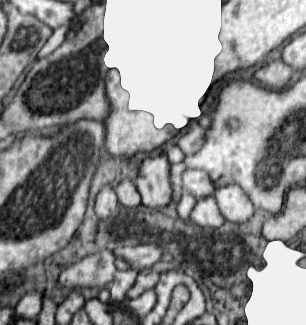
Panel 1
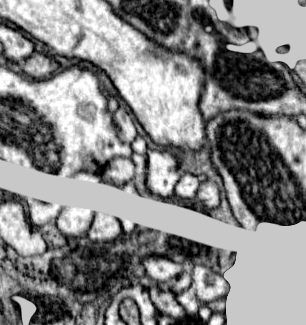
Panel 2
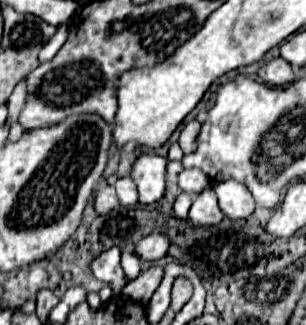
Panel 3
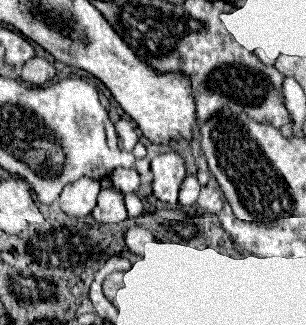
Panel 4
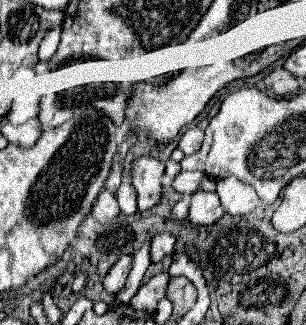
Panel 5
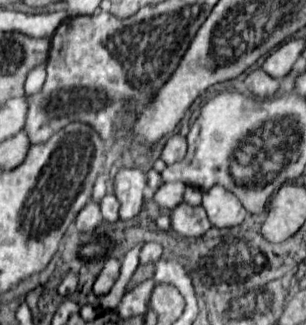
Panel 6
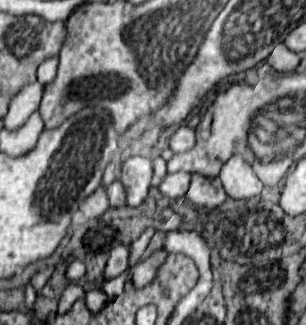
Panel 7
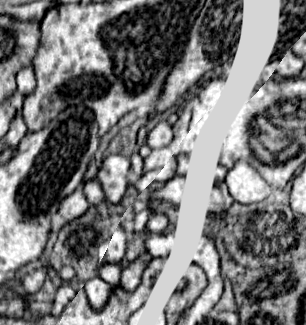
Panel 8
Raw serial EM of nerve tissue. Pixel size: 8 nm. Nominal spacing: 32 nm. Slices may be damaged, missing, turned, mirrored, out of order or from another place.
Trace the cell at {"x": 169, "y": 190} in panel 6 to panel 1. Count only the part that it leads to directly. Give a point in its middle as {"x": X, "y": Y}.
{"x": 196, "y": 182}

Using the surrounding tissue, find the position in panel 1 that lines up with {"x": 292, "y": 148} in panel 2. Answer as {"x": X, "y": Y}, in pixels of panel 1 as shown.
{"x": 23, "y": 162}

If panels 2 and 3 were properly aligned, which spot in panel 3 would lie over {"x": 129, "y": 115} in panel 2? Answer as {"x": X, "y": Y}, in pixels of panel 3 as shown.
{"x": 186, "y": 126}

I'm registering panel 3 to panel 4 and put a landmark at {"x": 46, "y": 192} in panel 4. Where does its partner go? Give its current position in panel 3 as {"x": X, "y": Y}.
{"x": 268, "y": 191}

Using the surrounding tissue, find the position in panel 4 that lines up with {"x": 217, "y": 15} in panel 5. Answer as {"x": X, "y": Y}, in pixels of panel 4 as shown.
{"x": 94, "y": 26}

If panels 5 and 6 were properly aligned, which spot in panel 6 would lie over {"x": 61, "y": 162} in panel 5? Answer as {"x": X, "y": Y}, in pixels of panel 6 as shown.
{"x": 46, "y": 180}

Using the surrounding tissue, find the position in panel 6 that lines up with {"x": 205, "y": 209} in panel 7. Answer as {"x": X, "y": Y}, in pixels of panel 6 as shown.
{"x": 189, "y": 236}

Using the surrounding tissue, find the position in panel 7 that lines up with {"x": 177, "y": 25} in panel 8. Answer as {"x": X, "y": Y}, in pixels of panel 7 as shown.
{"x": 196, "y": 26}

